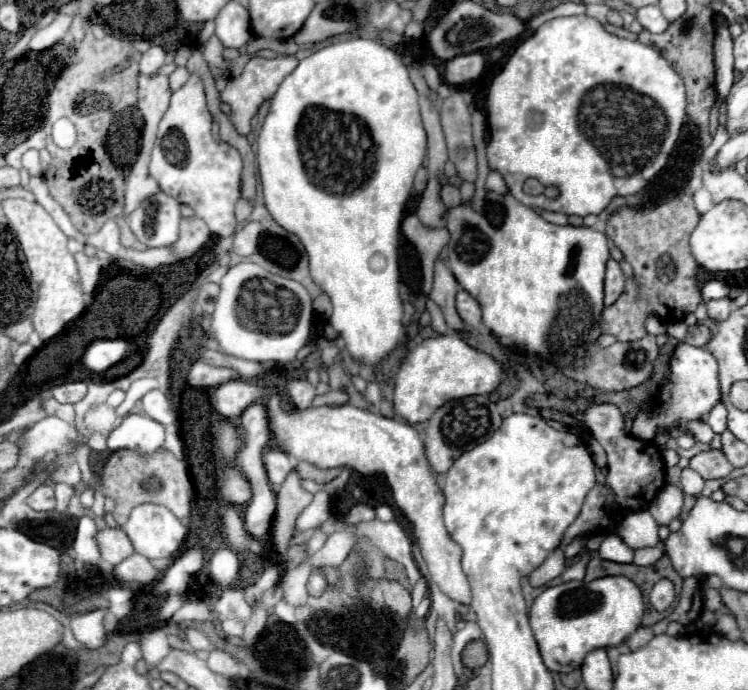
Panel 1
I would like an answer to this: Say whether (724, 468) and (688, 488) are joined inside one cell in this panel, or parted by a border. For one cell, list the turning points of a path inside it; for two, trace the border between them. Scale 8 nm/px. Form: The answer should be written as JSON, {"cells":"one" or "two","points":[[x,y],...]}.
{"cells":"two","points":[[686,465],[688,467],[693,468],[693,470],[696,470],[706,481]]}

